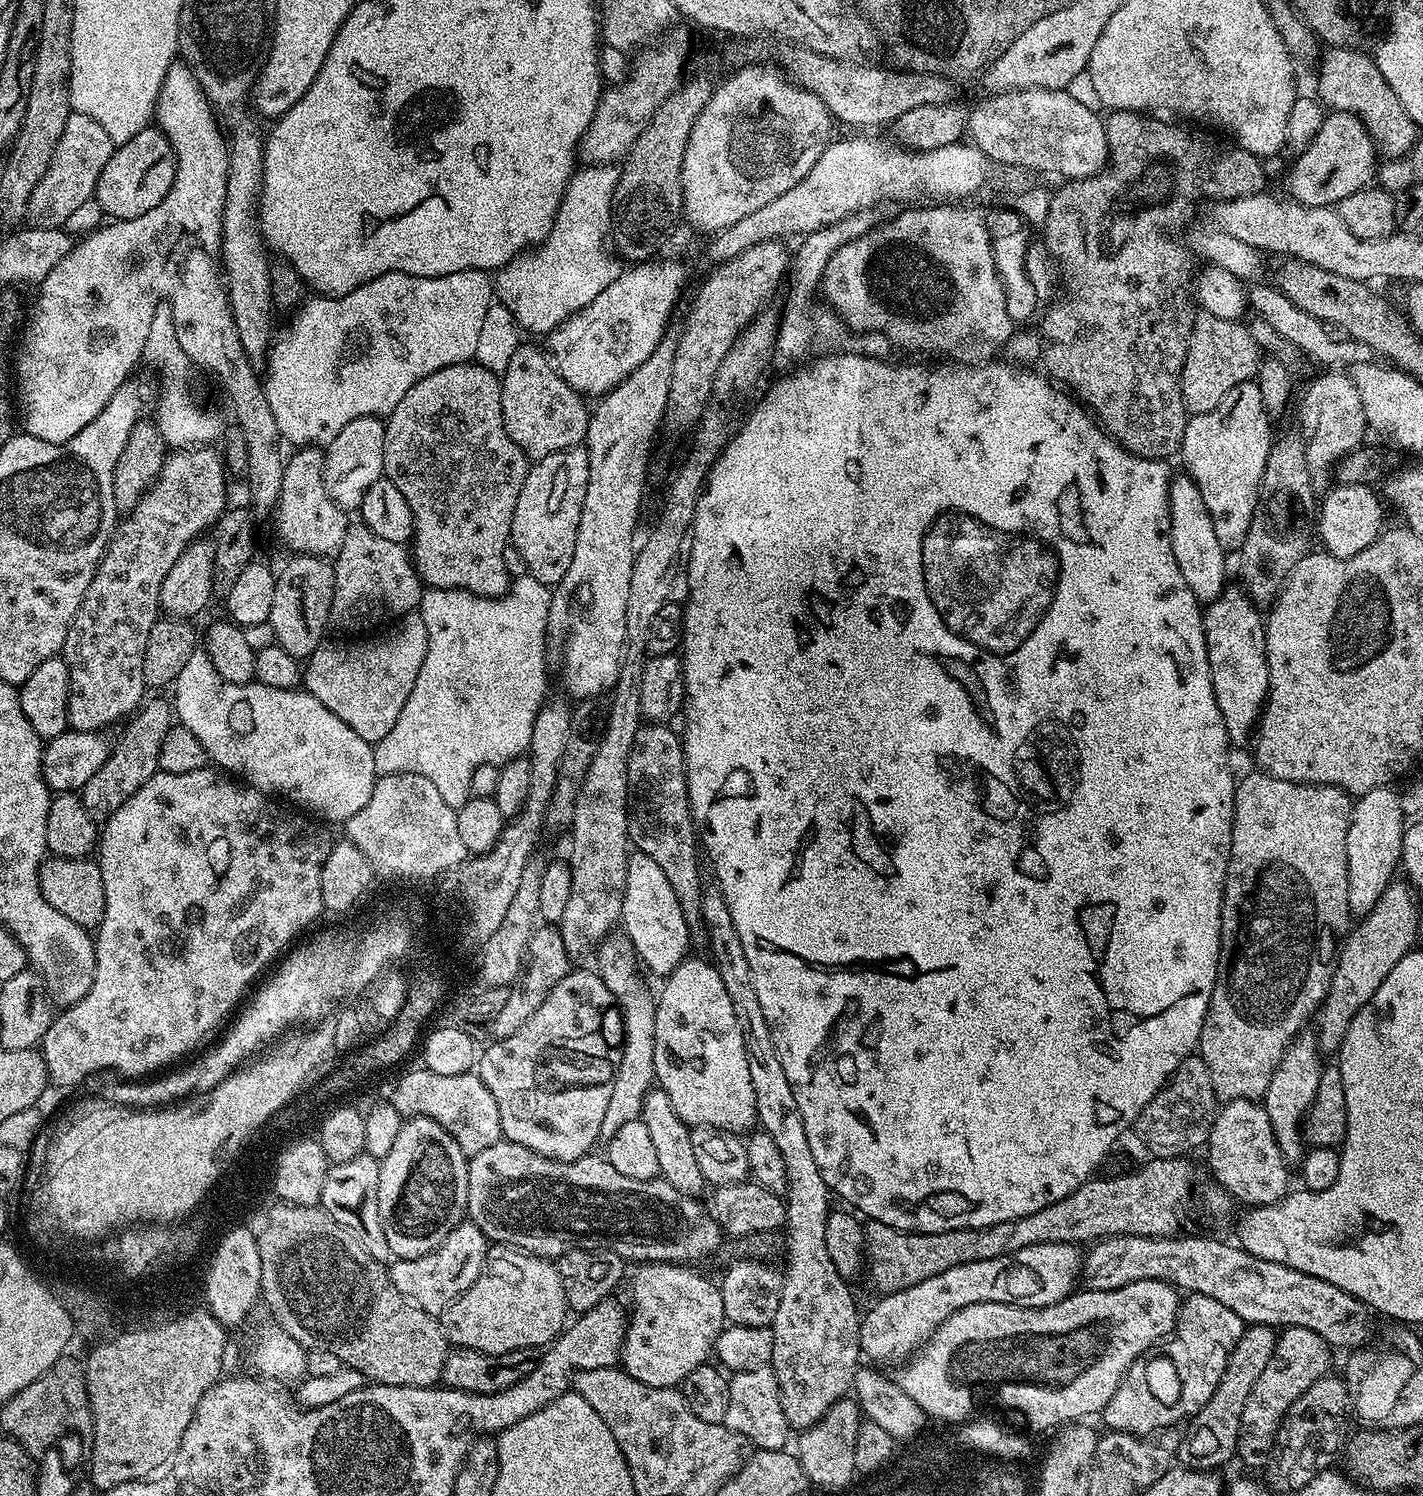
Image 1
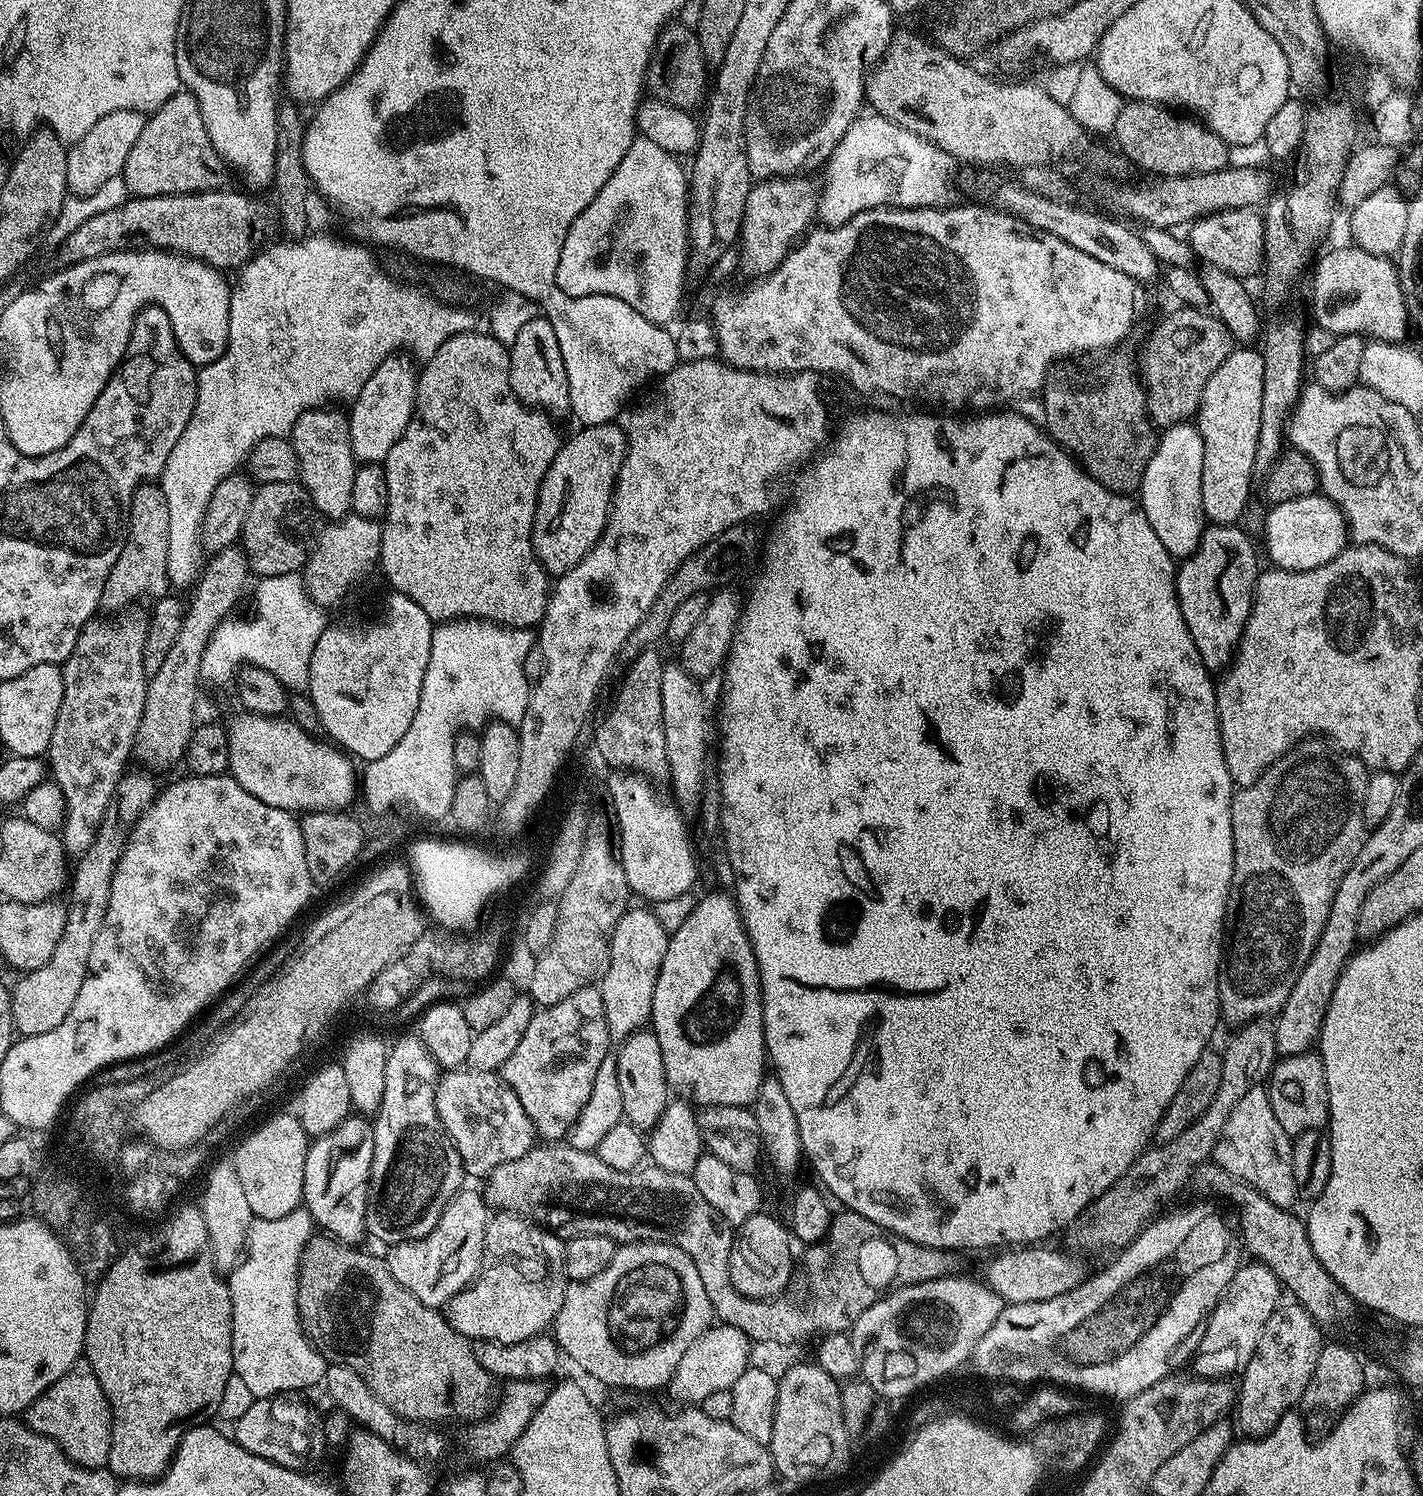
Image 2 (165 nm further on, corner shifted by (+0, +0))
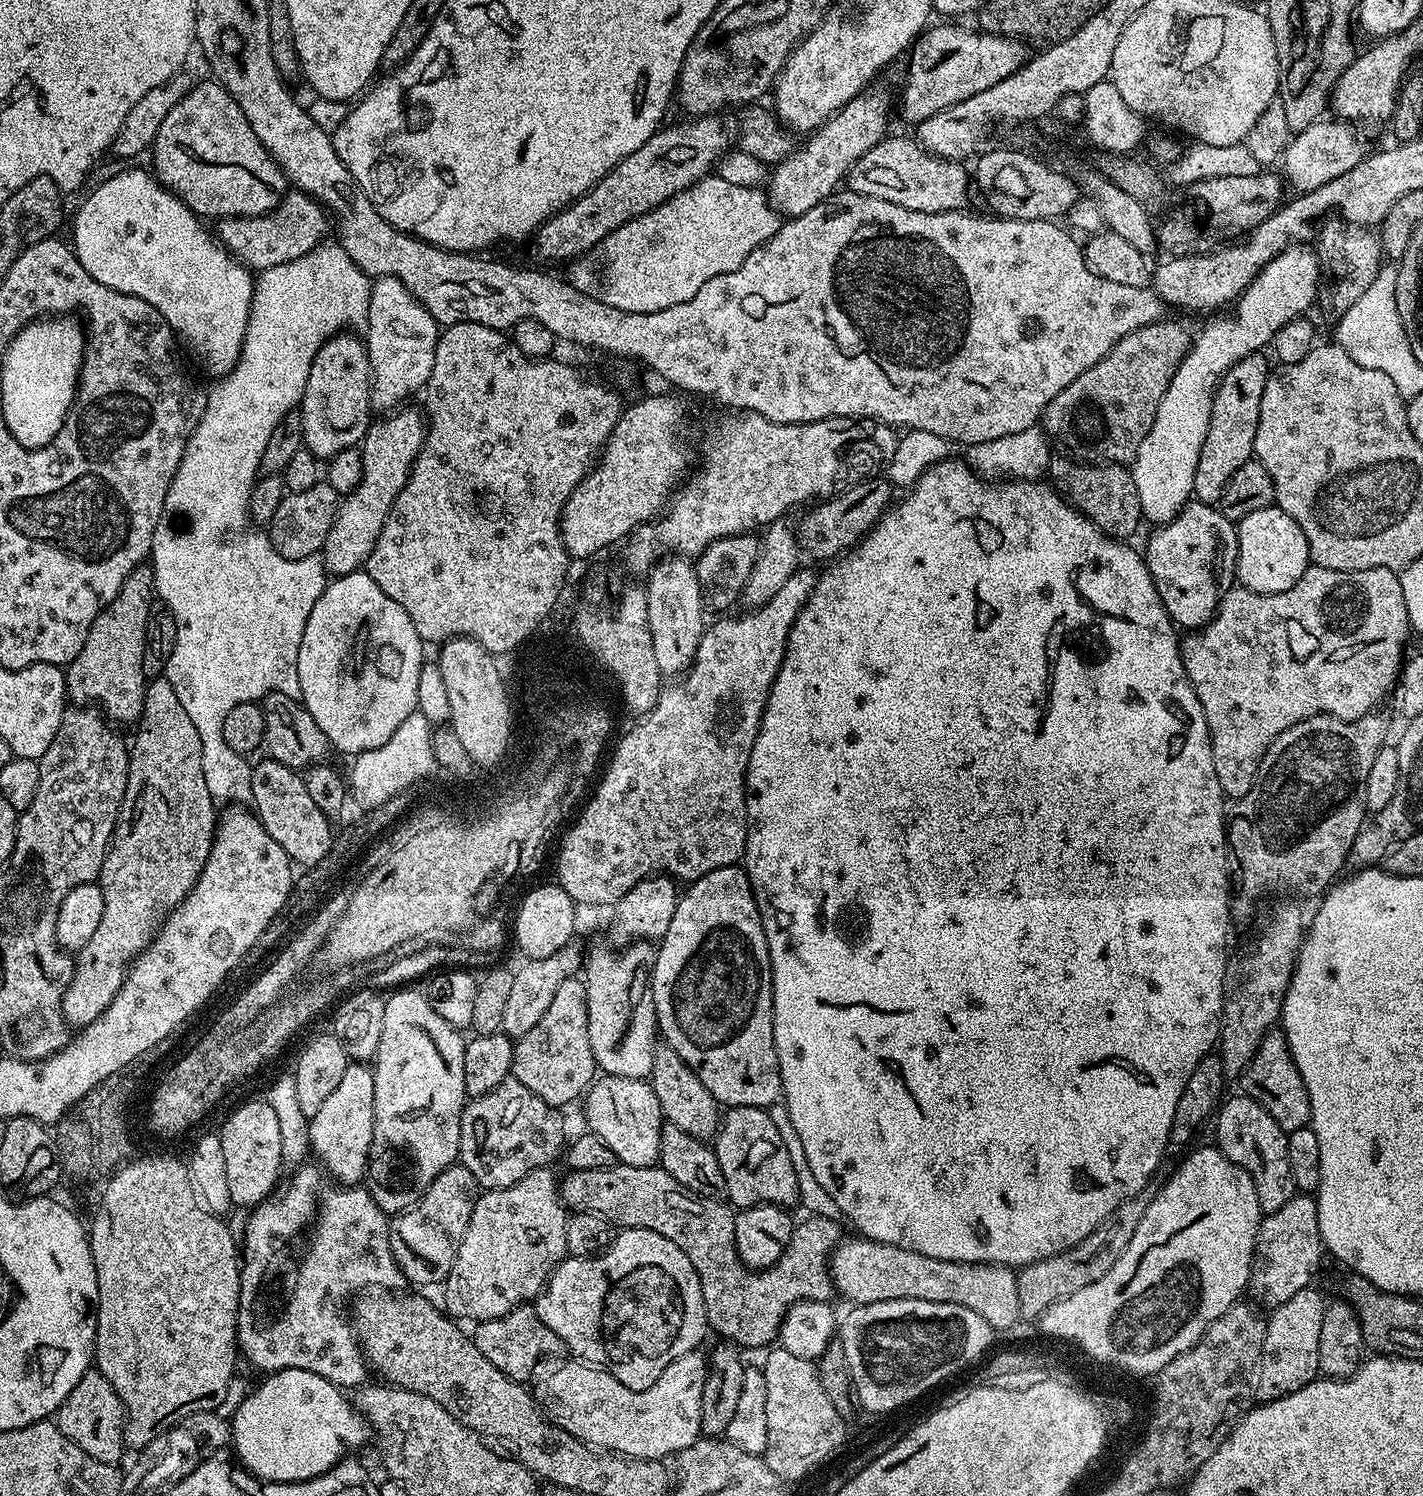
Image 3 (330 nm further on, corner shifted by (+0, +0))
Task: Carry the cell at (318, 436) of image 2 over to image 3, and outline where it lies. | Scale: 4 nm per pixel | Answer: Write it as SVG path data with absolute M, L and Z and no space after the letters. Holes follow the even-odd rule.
M345 330L330 336L314 354L310 378L298 405L302 418L304 447L317 458L331 458L338 450L355 448L368 433L372 407L372 371L368 365L368 350L363 339Z

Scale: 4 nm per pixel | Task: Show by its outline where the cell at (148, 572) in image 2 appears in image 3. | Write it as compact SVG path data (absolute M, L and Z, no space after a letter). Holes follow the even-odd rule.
M151 567L135 568L122 582L122 590L94 618L82 650L68 663L64 673L66 696L73 705L95 706L117 725L135 725L139 721L144 713L146 687L142 654L146 650L146 626L154 607L155 590Z

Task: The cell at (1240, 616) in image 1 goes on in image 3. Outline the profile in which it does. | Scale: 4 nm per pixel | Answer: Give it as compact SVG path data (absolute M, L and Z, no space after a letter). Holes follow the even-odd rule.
M1193 499L1169 524L1159 525L1148 545L1142 548L1158 598L1162 598L1162 606L1166 606L1172 623L1181 629L1204 627L1225 592L1233 587L1238 562L1236 529L1237 525L1227 520L1219 507Z

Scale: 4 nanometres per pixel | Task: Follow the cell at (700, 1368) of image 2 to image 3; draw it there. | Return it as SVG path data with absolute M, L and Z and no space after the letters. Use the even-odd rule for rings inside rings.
M700 1350L687 1352L682 1358L674 1358L674 1362L662 1370L662 1378L658 1378L654 1386L646 1390L630 1390L603 1368L584 1363L581 1368L564 1368L564 1372L556 1372L556 1376L544 1384L544 1401L539 1405L552 1423L597 1450L631 1456L633 1460L663 1461L668 1458L664 1456L675 1457L695 1440L701 1439L702 1386L706 1386L707 1373L707 1355Z

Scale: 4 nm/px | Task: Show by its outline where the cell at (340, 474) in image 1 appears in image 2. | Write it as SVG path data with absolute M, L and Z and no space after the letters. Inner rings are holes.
M393 354L386 357L370 374L366 386L351 401L352 412L347 413L350 430L352 455L360 464L380 464L390 454L390 446L402 438L410 418L416 411L416 378L417 369L412 369L413 361L404 354Z

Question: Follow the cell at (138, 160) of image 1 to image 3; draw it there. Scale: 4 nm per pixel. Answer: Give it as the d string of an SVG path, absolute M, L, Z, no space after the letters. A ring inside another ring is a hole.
M207 79L201 84L200 81L193 83L186 98L182 98L182 102L178 102L178 106L166 114L162 126L158 126L158 134L150 149L151 171L169 192L179 196L184 205L201 218L266 214L280 205L284 193L289 191L290 181L266 146L258 142L258 134L250 130L250 122L246 122L246 114L238 110L238 102L234 102L234 98L230 98L228 91L215 79Z

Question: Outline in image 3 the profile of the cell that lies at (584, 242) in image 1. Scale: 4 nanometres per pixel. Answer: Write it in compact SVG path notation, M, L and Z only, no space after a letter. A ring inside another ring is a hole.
M709 174L703 176L696 184L690 185L686 190L674 194L664 204L659 204L657 208L646 214L635 216L632 220L618 226L600 244L596 245L594 250L579 257L571 265L573 268L570 282L578 290L582 290L585 296L598 297L603 304L609 304L618 310L626 310L630 314L654 314L654 310L666 310L666 306L678 306L678 302L690 302L690 298L694 298L694 294L698 294L698 290L702 290L702 286L706 286L706 282L710 282L710 278L714 278L718 274L730 274L730 270L738 270L738 266L742 266L742 262L746 262L746 258L755 248L762 246L770 238L774 238L774 234L778 234L781 223L781 213L772 207L767 195L759 187L735 185L726 182L717 174Z

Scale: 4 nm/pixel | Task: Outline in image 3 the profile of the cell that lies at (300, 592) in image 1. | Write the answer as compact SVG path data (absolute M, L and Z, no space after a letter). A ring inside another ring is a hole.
M412 406L385 415L377 424L376 421L369 423L368 433L359 445L362 482L341 499L334 526L330 526L330 534L326 534L322 549L324 571L333 577L361 571L367 565L370 550L374 550L374 542L378 534L382 534L382 526L386 526L386 518L412 473L412 463L424 444L426 416L419 407L408 407Z

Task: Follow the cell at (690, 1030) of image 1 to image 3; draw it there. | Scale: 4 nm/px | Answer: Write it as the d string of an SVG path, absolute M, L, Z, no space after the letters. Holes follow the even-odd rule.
M740 866L719 868L702 878L691 881L685 888L688 889L685 892L683 889L682 895L679 897L670 926L667 927L664 936L658 940L656 962L652 965L650 977L652 1000L656 1004L656 1023L659 1035L662 1037L663 1043L669 1044L678 1054L678 1058L682 1058L682 1062L686 1062L686 1066L690 1066L690 1070L694 1070L694 1074L702 1082L702 1086L706 1086L706 1090L710 1090L710 1094L714 1094L714 1098L722 1106L727 1105L728 1108L754 1106L767 1110L782 1096L780 1067L774 1046L774 1022L772 1021L772 963L770 962L762 918L748 881L748 874Z

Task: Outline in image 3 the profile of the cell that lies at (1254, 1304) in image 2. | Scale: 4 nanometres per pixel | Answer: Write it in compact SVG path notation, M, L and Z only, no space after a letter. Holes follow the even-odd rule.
M1297 1194L1282 1206L1282 1210L1267 1213L1260 1221L1260 1229L1256 1235L1256 1249L1252 1259L1252 1273L1248 1279L1248 1288L1253 1292L1255 1299L1264 1306L1275 1306L1286 1302L1286 1298L1294 1298L1298 1290L1309 1287L1313 1283L1312 1275L1320 1264L1320 1259L1325 1259L1326 1249L1320 1241L1318 1230L1318 1206L1316 1197L1312 1194Z

